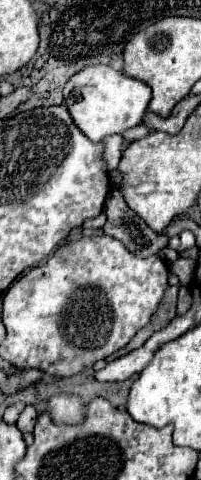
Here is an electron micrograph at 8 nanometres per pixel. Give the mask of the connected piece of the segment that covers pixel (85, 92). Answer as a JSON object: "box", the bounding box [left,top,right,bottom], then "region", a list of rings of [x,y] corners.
{"box":[64,65,152,143],"region":[[[110,65],[84,67],[76,75],[72,75],[64,87],[64,103],[74,123],[94,143],[102,141],[104,137],[124,133],[142,123],[150,99],[152,89],[144,81],[128,77],[126,73],[112,69]]]}

